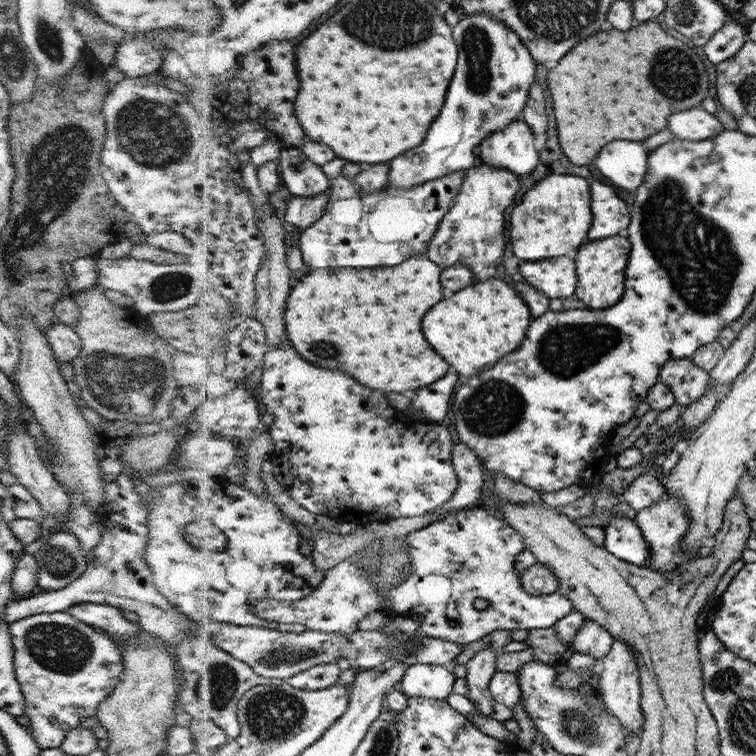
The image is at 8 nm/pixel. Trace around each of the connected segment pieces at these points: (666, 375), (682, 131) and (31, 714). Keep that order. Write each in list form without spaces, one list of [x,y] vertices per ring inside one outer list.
[[[691,357],[670,359],[659,372],[659,382],[665,384],[683,406],[696,402],[711,387],[711,375],[695,365]]]
[[[690,108],[686,112],[676,112],[672,124],[668,124],[674,139],[702,141],[722,132],[722,124],[714,114],[708,114],[702,108]]]
[[[69,612],[42,613],[29,616],[28,618],[22,618],[9,625],[9,633],[15,648],[15,676],[25,698],[24,715],[26,715],[29,720],[28,729],[31,731],[31,735],[35,738],[36,744],[40,748],[58,748],[61,746],[65,736],[69,733],[69,730],[80,726],[82,718],[88,718],[89,716],[97,714],[99,704],[106,699],[107,696],[112,694],[114,687],[119,683],[124,672],[122,647],[115,638],[112,638],[89,624],[80,622],[80,620],[74,618]]]

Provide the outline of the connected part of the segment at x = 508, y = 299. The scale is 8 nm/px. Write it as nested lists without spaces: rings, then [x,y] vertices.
[[[480,280],[454,294],[450,300],[440,302],[428,316],[424,318],[424,332],[428,332],[428,340],[432,346],[452,364],[452,368],[465,380],[492,368],[504,354],[521,346],[526,338],[526,330],[530,324],[530,312],[522,298],[502,280]]]

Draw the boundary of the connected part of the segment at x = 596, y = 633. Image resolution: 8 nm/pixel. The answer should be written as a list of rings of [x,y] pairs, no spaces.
[[[585,619],[578,632],[572,639],[576,651],[590,653],[594,658],[601,660],[610,650],[615,638],[597,622]]]

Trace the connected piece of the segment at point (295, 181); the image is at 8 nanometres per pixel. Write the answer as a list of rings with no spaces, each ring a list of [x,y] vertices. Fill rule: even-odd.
[[[298,147],[283,149],[279,167],[283,184],[295,197],[318,196],[331,188],[326,172]]]

